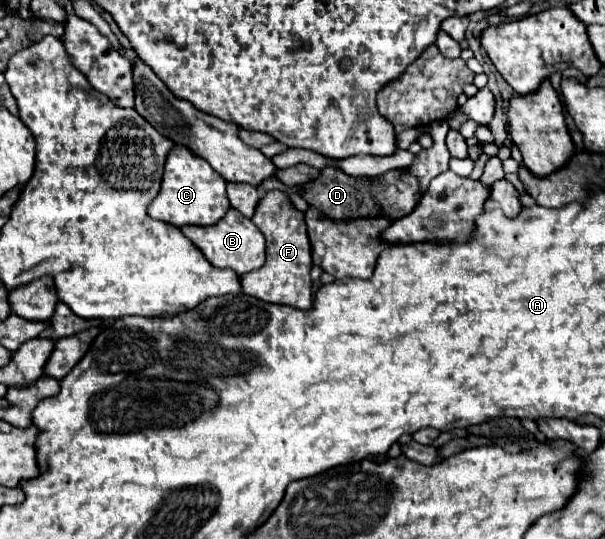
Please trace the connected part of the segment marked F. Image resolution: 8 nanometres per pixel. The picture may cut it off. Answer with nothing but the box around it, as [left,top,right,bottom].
[242,190,312,310]

